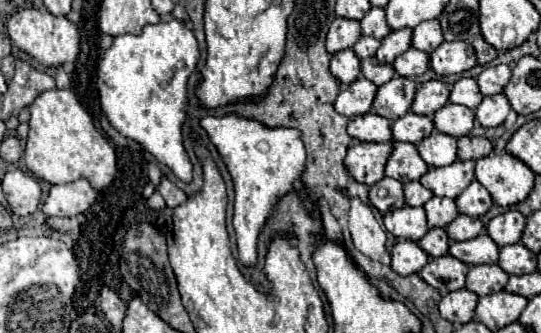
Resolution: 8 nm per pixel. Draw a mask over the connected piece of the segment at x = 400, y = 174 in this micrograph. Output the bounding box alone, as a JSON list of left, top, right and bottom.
[386,142,428,182]

